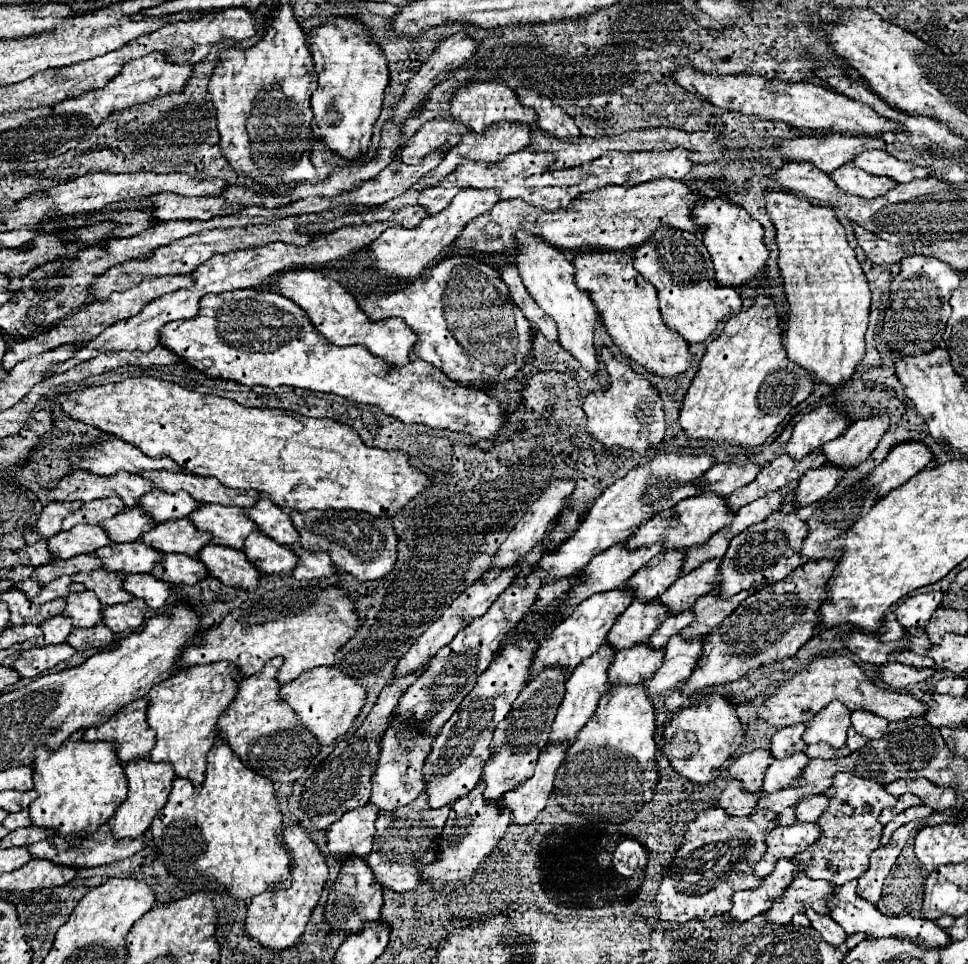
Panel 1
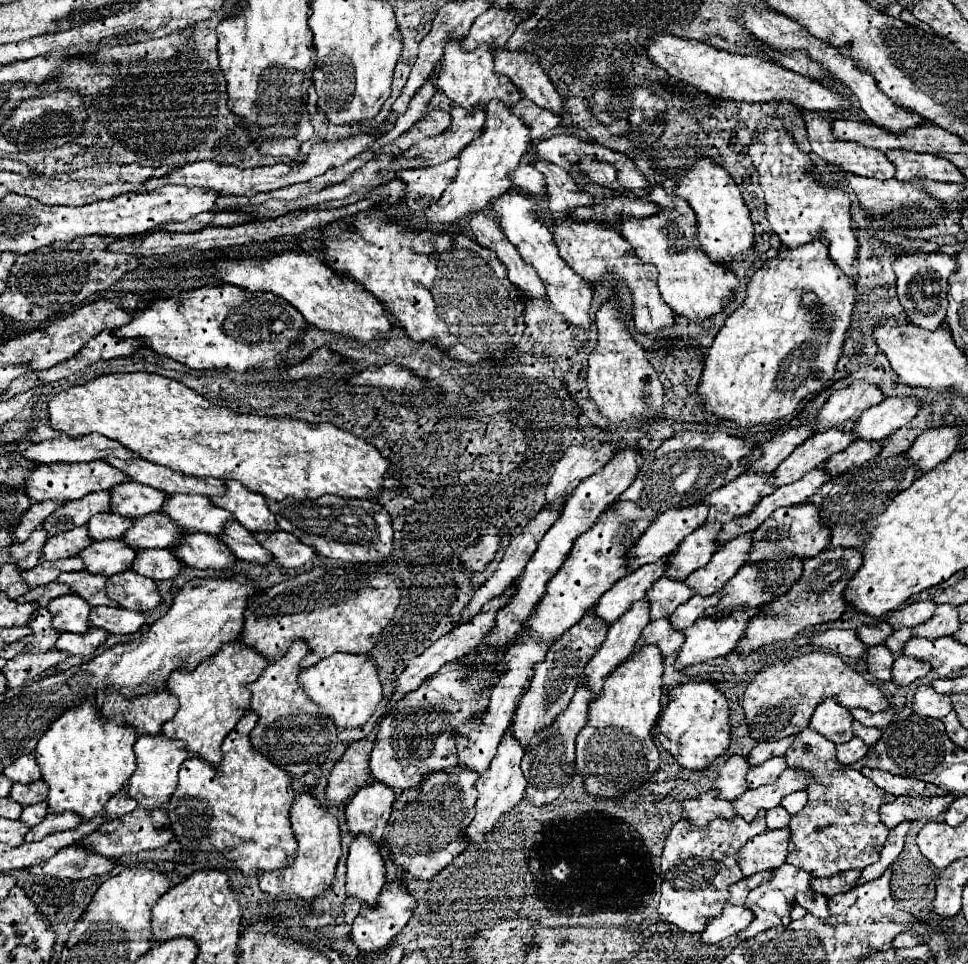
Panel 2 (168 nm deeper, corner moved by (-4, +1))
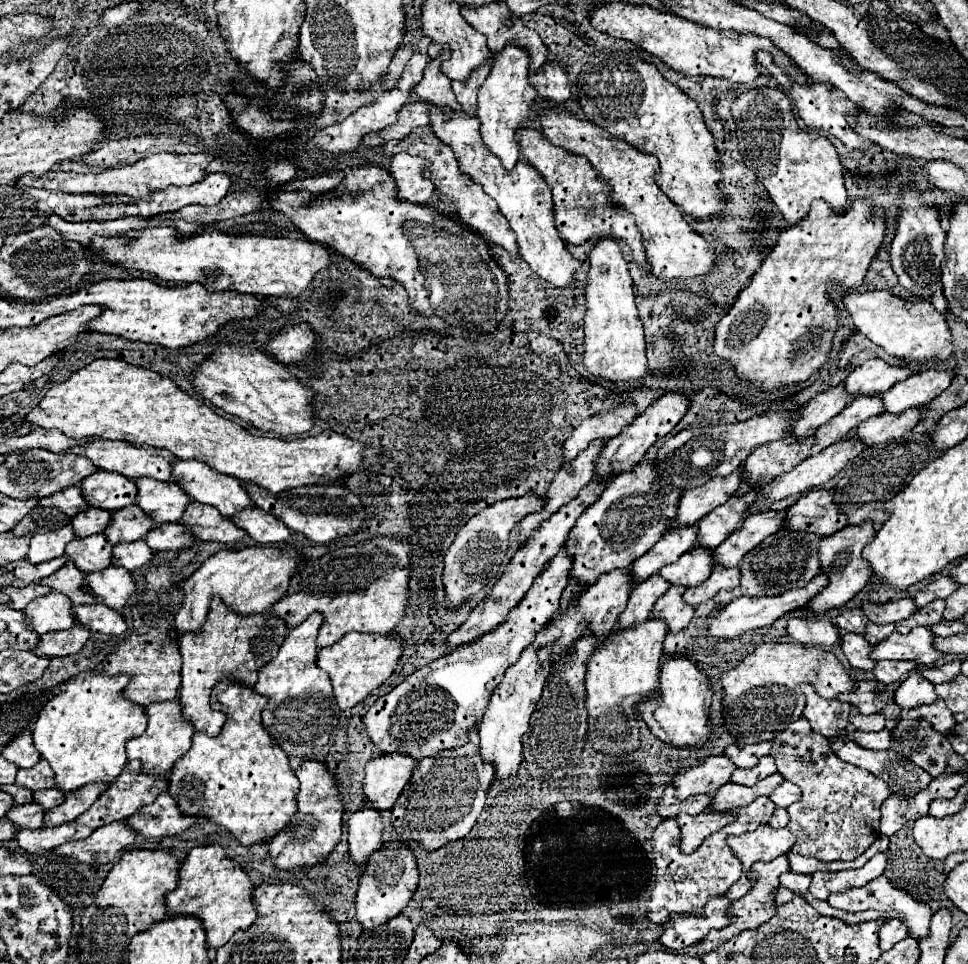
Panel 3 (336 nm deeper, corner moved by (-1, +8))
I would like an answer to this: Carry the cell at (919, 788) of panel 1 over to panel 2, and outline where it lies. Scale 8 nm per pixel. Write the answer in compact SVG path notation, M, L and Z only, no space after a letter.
M862 769L862 775L872 779L878 787L882 787L886 793L892 795L912 795L912 797L938 797L938 795L946 795L940 787L926 783L926 781L918 781L912 777L902 777L902 775L892 775L888 771L878 771L878 769Z

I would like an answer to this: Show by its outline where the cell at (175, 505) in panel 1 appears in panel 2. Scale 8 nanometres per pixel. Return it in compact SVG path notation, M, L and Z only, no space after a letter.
M126 481L110 489L110 513L124 517L142 517L160 511L166 495L154 487L144 487L136 481Z

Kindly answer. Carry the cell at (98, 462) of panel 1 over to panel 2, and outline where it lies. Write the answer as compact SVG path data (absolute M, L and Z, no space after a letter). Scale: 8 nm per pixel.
M60 435L56 439L32 443L24 451L24 457L34 463L80 463L106 457L132 459L134 453L102 435L86 435L86 439L68 439L68 435Z

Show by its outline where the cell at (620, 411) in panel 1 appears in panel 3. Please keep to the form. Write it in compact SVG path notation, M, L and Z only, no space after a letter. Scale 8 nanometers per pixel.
M601 238L591 250L589 258L589 280L585 286L587 314L585 322L585 354L583 364L595 378L617 384L617 382L643 382L649 366L645 356L643 326L635 308L633 282L627 270L627 262L621 256L619 244L611 238Z

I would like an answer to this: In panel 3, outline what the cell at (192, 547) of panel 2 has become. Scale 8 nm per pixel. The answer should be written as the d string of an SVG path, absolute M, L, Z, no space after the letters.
M159 524L145 540L153 550L187 550L195 542L195 536L185 524Z

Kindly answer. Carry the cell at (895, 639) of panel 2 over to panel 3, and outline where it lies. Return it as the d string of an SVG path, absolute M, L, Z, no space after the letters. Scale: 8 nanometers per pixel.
M869 624L867 626L867 632L865 632L865 638L871 642L871 644L879 644L883 642L889 634L895 632L895 624L885 624L885 626L877 626L877 624Z

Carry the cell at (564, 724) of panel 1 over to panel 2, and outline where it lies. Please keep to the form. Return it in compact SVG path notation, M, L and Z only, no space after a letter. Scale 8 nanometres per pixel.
M644 597L644 599L636 601L630 607L630 611L626 611L620 619L616 619L612 623L612 627L608 629L608 637L606 637L604 645L588 661L582 683L592 691L592 695L598 695L602 691L604 679L632 655L632 649L634 649L642 629L650 621L648 605L650 605L648 599Z

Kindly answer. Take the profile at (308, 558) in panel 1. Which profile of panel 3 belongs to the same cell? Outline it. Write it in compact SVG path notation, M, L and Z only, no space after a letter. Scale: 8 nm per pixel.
M261 508L237 512L231 520L259 544L277 544L291 540L291 530L285 528L285 524L281 524L281 520L277 520L273 514Z

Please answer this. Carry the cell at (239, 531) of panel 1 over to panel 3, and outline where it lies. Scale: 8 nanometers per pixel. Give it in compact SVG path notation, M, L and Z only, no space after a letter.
M137 478L135 484L139 488L135 504L153 516L155 522L181 522L191 498L183 492L183 488L179 488L179 484L159 482L153 478Z

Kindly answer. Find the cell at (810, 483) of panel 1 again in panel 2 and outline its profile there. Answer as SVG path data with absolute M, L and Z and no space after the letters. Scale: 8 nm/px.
M856 439L852 445L848 445L844 451L832 455L828 459L828 469L832 471L832 475L840 475L852 467L858 467L870 459L874 459L880 451L882 451L882 445L884 441L888 439L882 439L882 441L864 441L864 439Z

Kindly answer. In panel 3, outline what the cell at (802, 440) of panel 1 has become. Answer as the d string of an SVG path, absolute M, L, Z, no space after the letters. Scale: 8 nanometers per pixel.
M879 358L867 360L865 366L855 368L845 380L845 390L851 398L857 396L875 396L887 392L895 382L905 380L911 374L907 368L891 366Z

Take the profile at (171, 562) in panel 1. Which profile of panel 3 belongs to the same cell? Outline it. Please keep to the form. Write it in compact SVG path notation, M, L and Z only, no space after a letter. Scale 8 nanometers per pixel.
M137 540L137 542L129 542L129 544L117 544L113 548L113 564L115 566L123 566L127 570L139 570L143 566L147 566L153 560L155 552L147 546L145 540Z

